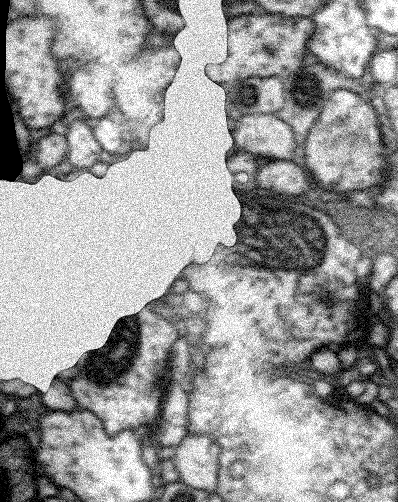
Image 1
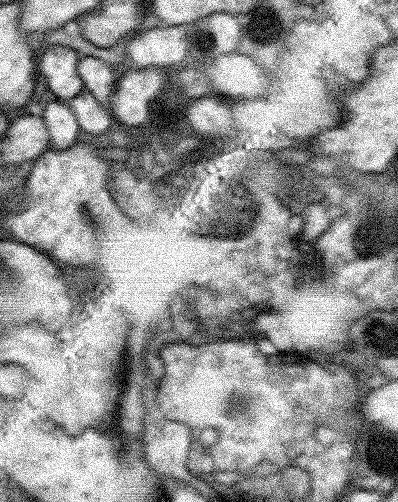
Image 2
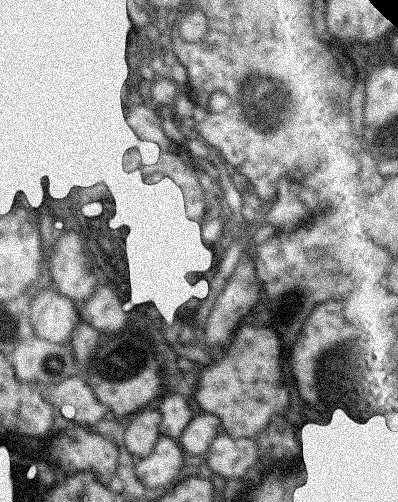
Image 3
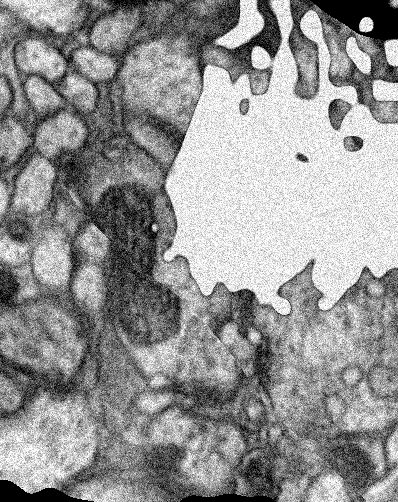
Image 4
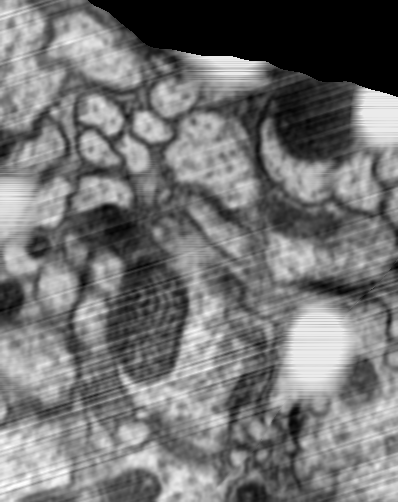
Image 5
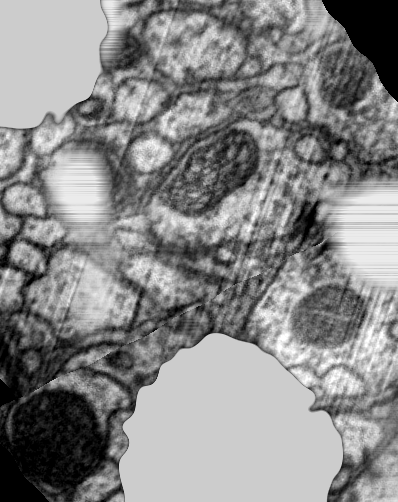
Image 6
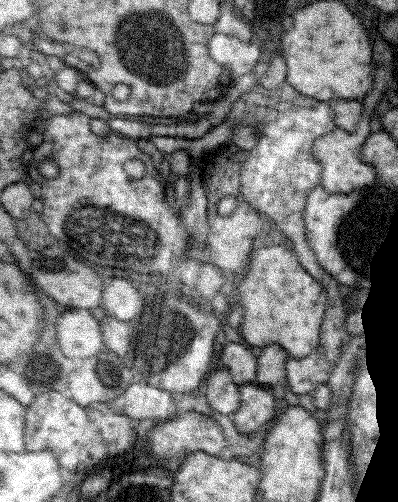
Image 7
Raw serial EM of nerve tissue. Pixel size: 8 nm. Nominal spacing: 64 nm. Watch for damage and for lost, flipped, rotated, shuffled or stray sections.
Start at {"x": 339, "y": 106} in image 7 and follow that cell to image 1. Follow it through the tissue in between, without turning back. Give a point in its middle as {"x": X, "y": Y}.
{"x": 54, "y": 394}

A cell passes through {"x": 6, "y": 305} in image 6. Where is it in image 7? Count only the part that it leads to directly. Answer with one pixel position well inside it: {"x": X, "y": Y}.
{"x": 304, "y": 375}

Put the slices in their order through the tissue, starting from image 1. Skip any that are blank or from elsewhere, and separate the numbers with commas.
1, 4, 2, 5, 3, 6, 7

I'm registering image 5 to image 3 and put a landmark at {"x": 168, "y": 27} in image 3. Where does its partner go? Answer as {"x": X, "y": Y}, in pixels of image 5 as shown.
{"x": 298, "y": 490}

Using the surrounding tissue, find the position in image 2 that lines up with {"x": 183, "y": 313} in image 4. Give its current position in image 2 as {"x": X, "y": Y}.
{"x": 220, "y": 242}

